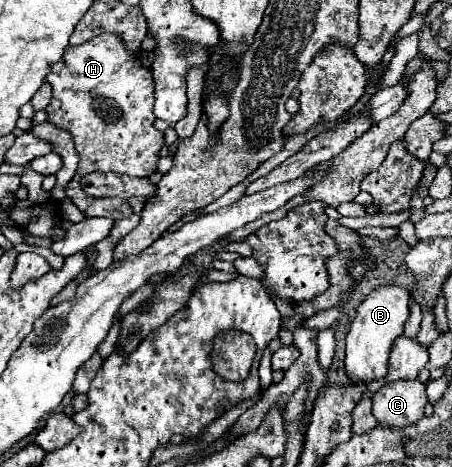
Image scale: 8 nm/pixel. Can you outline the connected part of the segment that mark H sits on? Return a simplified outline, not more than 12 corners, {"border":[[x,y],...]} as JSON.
{"border":[[118,35],[68,45],[46,79],[50,123],[80,155],[66,187],[86,217],[130,217],[90,197],[95,171],[150,177],[152,71]]}

